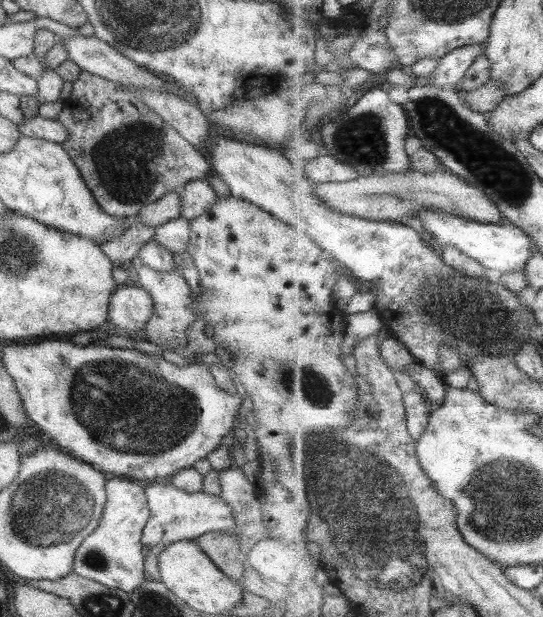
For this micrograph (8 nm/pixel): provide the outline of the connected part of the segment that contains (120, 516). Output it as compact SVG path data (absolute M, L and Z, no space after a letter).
M118 477L106 482L106 503L98 527L82 540L74 555L72 571L82 577L102 583L106 587L118 588L128 593L140 587L145 581L145 561L142 549L142 531L150 517L144 487L146 483Z

